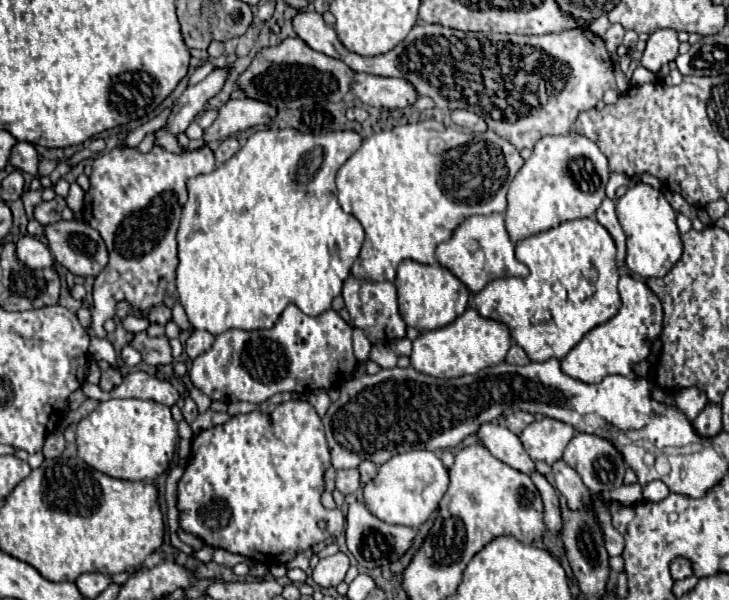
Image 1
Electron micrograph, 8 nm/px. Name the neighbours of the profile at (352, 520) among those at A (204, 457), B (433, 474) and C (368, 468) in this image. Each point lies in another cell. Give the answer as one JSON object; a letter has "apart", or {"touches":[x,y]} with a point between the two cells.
{"A":{"touches":[345,523]},"B":{"touches":[382,519]},"C":"apart"}

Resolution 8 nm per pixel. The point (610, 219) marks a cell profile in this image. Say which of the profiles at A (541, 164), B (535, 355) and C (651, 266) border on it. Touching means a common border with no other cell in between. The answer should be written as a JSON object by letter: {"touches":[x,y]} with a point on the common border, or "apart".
{"A":{"touches":[598,207]},"B":{"touches":[612,241]},"C":{"touches":[624,234]}}

